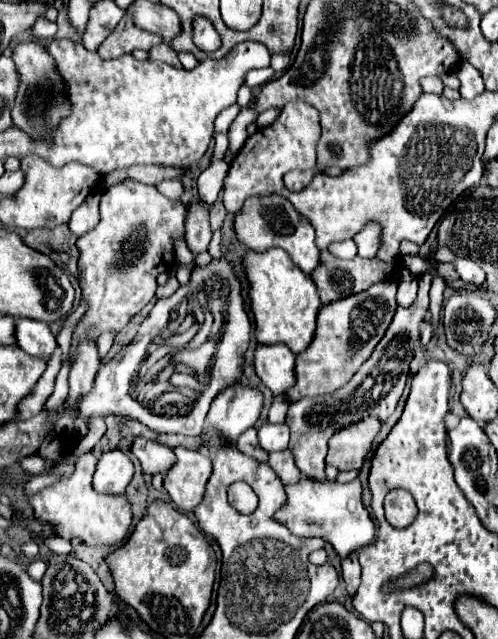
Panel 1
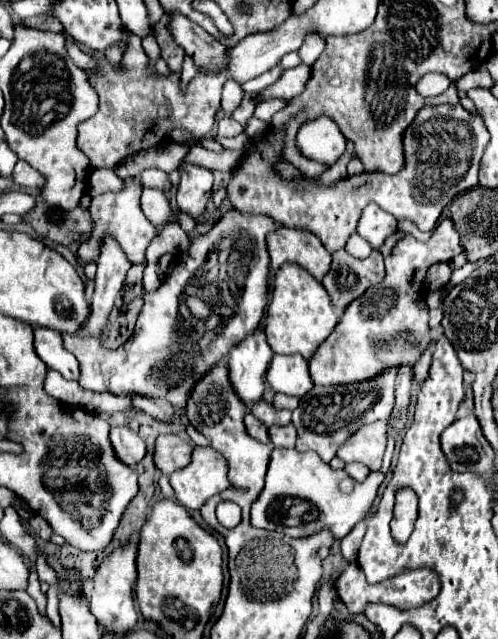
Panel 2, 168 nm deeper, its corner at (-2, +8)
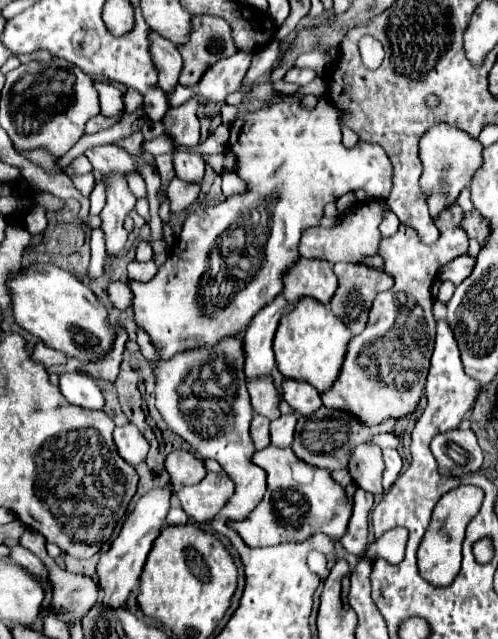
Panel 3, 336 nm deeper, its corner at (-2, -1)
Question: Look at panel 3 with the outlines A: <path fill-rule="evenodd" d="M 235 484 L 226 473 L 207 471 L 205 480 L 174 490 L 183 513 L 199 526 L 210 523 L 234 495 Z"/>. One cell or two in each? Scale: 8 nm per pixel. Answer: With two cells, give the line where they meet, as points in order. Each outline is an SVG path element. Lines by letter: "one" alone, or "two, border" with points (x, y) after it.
A: one

